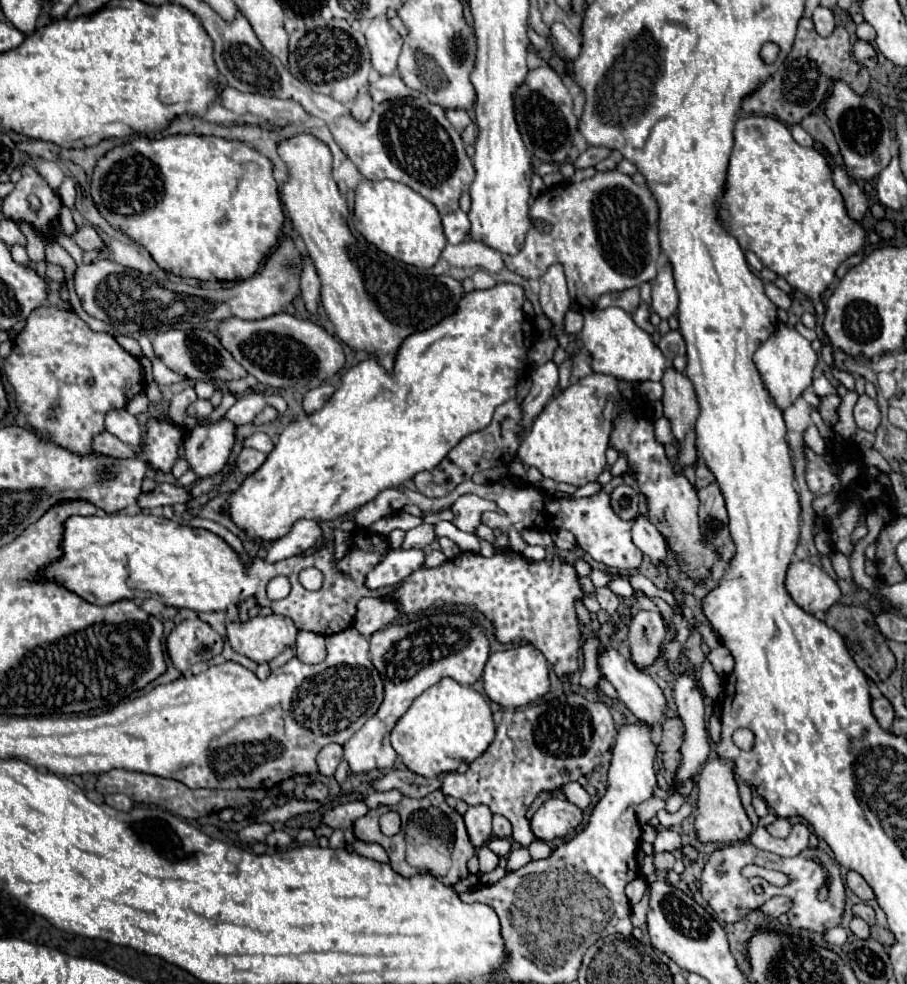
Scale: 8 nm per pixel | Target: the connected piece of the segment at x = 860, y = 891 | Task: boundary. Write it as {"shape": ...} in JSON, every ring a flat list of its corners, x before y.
{"shape":[[847,873,847,887,863,901,871,901,875,899,873,895,873,889,865,883,865,879,859,875,859,873]]}

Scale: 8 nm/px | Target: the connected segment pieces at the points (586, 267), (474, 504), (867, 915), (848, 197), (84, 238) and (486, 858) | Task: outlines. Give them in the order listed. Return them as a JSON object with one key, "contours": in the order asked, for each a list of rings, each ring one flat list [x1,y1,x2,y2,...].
{"contours":[[[617,169,595,173,595,177,585,181,545,189,531,205,529,217,541,221,545,227,539,229,537,225,531,225,523,249,513,257,503,255,505,267,525,279,539,279,549,269,549,265,559,261,565,267,569,297,583,309,593,309,597,297,603,293,639,287,641,283,647,283,657,275,657,259,661,255,657,237,657,203,653,201,645,185,635,185,629,175,623,175]],[[463,495,463,499,457,499,451,507,453,511,453,525,459,531,475,533,479,527,481,513,485,511,497,511,497,505,489,499,483,499,479,495]],[[861,903,861,905,855,905,855,907,853,907,853,913,855,913,857,917,865,919,869,925,875,925,875,923,877,923,873,907,869,907,869,905,865,905,865,903]],[[837,167,833,171,833,183,835,187,841,191,843,199,845,199,845,207,847,207,847,215,853,219,853,221,863,221,863,217,867,215,867,197,865,193,857,187,855,179,851,179,847,173,845,173,845,167]],[[77,225,77,231,71,235,71,239,83,249,83,251,93,251,93,249,101,249,103,241,97,235,97,231,91,225]],[[483,845,483,847,477,849,477,857,479,857,479,869,481,869,481,873,493,871,497,867,497,863,499,863,499,857,487,845]]]}

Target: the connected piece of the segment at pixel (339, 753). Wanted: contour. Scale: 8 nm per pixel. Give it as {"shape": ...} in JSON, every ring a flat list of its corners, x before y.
{"shape":[[327,745,319,751,317,755,317,765,319,765,319,773,325,777,333,777,337,765,343,759,343,747,341,745]]}

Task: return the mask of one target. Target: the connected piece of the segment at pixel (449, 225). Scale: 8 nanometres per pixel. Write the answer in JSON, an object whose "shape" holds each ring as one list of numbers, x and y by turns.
{"shape":[[459,209,459,211,443,215,443,231,449,243,461,243,463,239,467,239,467,233,469,233,467,213]]}

